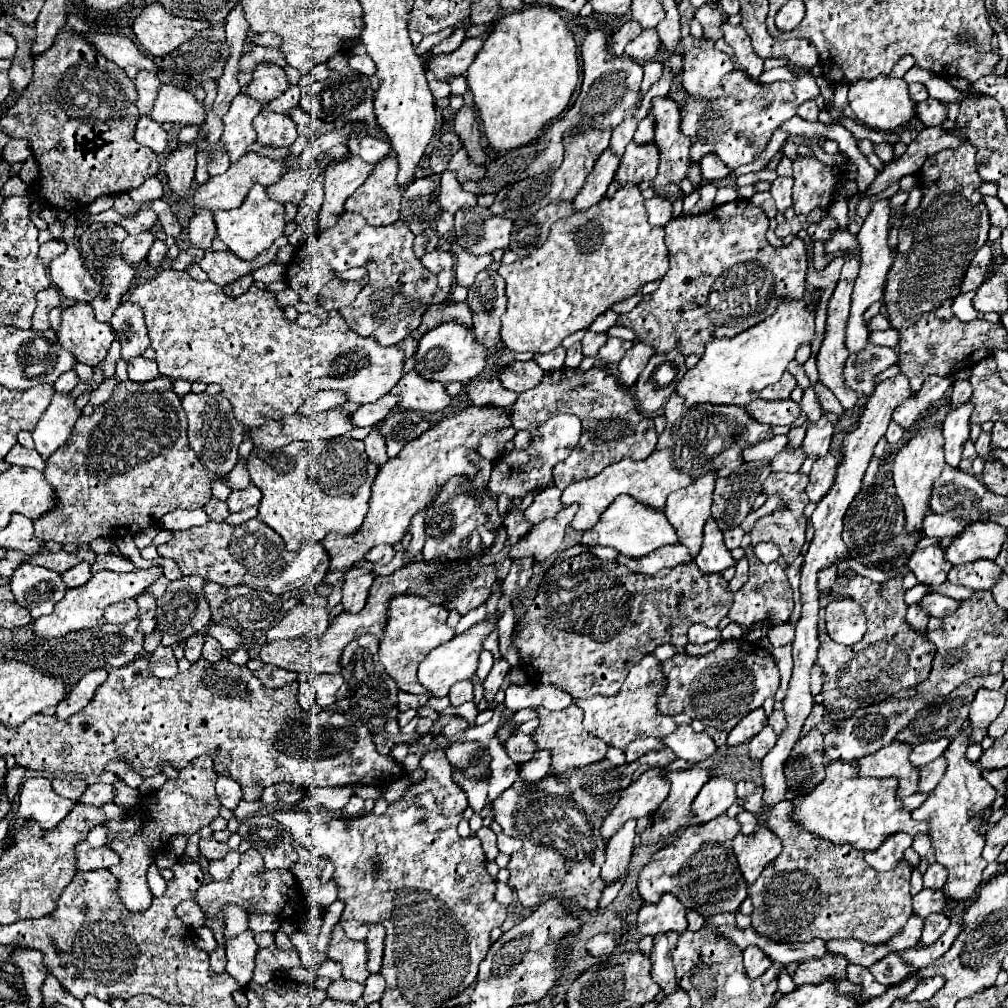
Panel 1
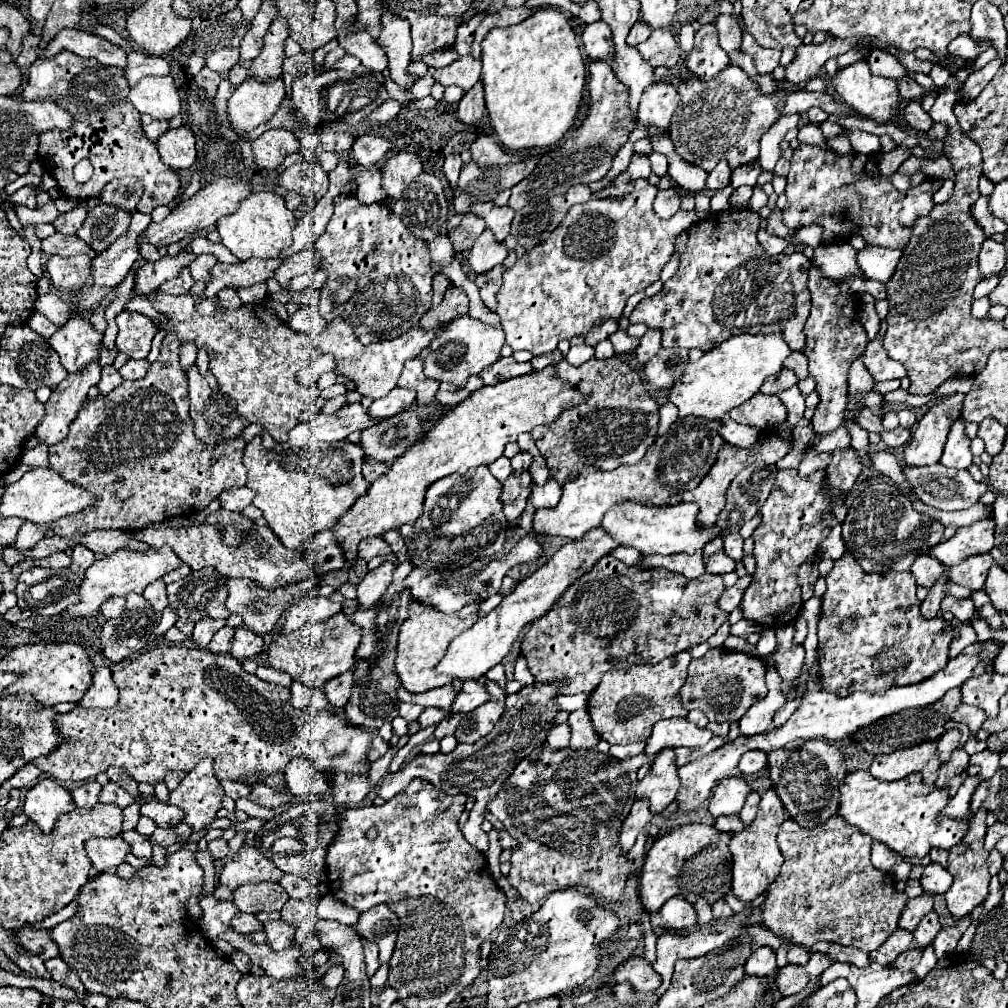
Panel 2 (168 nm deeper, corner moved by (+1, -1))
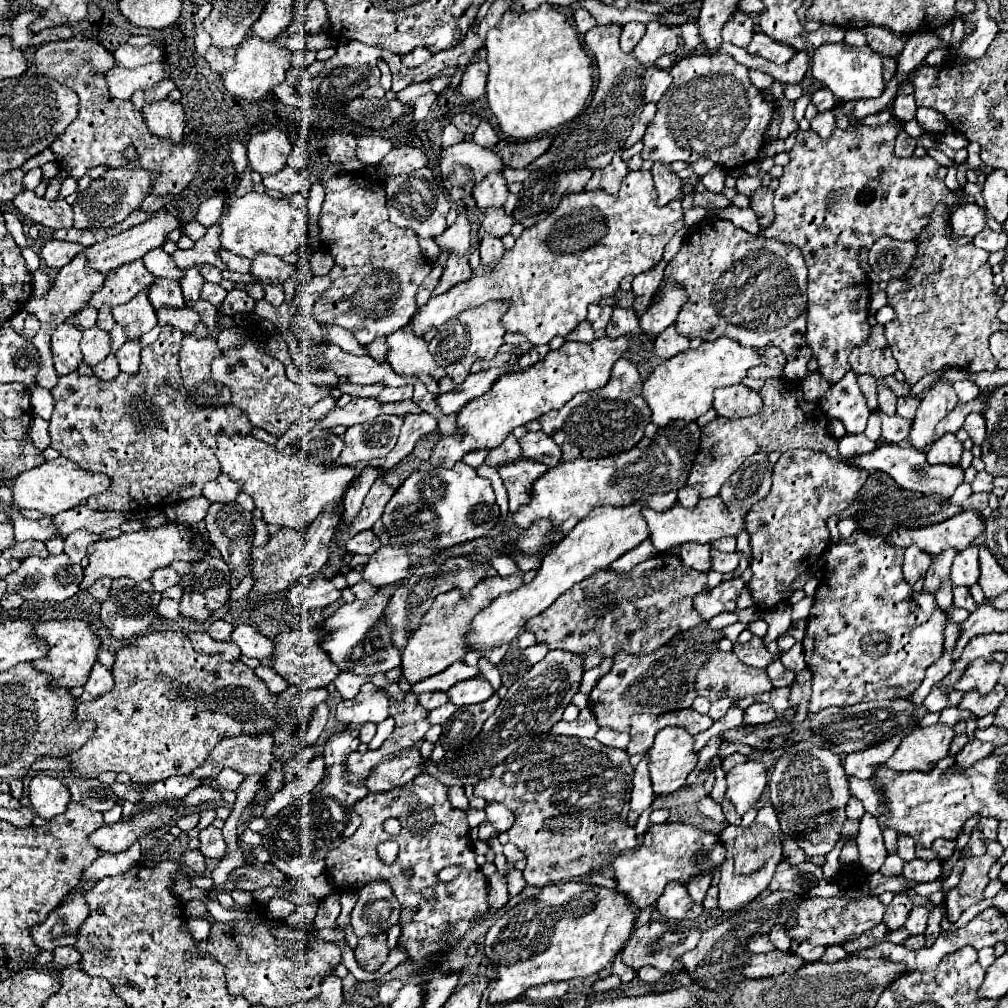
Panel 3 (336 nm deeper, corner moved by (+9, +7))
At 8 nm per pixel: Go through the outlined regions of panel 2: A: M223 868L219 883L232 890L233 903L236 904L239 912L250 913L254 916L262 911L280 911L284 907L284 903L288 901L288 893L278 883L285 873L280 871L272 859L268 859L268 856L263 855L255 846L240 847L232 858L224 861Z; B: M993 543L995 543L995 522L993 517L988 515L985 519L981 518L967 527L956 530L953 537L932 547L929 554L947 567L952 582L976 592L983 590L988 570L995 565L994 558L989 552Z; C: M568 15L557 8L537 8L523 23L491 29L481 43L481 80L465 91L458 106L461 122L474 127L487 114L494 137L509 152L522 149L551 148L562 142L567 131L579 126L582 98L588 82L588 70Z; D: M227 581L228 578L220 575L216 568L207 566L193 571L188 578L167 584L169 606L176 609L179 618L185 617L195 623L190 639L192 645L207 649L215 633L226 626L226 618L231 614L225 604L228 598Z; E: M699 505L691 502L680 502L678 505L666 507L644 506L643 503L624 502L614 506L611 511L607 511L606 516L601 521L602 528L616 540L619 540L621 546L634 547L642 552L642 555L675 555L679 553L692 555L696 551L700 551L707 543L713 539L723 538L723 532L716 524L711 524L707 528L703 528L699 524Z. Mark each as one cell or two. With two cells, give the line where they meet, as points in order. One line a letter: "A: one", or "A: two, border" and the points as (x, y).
A: two, border (277, 883), (270, 880), (245, 882), (232, 890)
B: two, border (989, 552), (972, 554), (958, 564), (947, 568)
C: two, border (481, 79), (483, 96), (486, 113)
D: two, border (225, 619), (211, 618), (205, 615), (195, 624)
E: one

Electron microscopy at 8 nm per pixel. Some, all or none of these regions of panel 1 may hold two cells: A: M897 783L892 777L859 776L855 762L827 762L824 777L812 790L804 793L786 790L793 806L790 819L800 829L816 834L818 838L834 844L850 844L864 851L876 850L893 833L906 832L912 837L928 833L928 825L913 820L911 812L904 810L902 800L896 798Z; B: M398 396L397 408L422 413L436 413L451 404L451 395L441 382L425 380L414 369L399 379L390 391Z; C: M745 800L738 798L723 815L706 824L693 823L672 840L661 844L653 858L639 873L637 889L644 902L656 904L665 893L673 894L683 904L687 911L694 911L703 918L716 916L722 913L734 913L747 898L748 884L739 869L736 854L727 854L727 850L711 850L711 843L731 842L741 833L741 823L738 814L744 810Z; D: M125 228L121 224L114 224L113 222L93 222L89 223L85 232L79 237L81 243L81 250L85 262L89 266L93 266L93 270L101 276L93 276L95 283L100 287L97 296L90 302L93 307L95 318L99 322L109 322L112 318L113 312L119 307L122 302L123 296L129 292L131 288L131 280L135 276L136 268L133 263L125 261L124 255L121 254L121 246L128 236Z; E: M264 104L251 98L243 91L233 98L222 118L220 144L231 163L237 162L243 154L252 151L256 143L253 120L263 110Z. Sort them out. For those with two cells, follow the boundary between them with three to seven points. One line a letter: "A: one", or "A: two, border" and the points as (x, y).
A: one
B: one
C: one
D: one
E: one

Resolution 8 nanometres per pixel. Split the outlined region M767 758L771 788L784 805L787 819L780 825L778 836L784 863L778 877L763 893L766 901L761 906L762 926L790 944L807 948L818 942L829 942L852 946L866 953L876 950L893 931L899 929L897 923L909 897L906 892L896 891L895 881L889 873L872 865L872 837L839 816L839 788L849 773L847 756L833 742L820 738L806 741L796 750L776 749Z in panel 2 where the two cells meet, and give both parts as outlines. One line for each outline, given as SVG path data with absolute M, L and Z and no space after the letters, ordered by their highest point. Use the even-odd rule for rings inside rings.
M823 739L806 741L796 750L784 748L771 751L767 755L771 788L784 805L787 818L798 823L799 827L812 829L815 824L825 823L839 816L840 784L848 776L846 758L833 742Z
M840 816L837 818L830 819L825 821L825 823L815 824L812 829L805 827L799 827L798 823L793 822L792 819L785 819L782 822L782 825L779 827L779 849L782 852L784 857L784 863L782 864L780 874L776 877L775 881L771 883L771 886L768 887L768 890L763 893L765 896L765 903L761 906L761 914L763 916L762 926L768 928L772 931L773 935L777 935L781 939L786 939L790 944L795 944L804 947L812 947L815 943L818 942L829 942L829 943L839 943L840 946L852 946L856 950L864 951L866 953L876 950L877 947L880 947L881 943L884 943L885 939L888 939L892 935L893 931L899 929L897 927L898 920L900 920L901 912L903 912L905 903L908 902L908 896L906 892L896 891L895 881L889 873L883 873L883 871L877 870L871 863L871 845L872 837L860 831L860 829L853 827L853 825L844 821Z

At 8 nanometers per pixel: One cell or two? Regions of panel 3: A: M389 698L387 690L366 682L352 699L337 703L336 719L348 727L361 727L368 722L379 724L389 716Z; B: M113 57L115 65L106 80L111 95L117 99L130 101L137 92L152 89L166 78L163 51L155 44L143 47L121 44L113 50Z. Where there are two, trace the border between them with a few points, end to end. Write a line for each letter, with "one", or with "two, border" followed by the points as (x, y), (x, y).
A: one
B: two, border (161, 62), (149, 62), (133, 68), (122, 66), (119, 63), (115, 64)

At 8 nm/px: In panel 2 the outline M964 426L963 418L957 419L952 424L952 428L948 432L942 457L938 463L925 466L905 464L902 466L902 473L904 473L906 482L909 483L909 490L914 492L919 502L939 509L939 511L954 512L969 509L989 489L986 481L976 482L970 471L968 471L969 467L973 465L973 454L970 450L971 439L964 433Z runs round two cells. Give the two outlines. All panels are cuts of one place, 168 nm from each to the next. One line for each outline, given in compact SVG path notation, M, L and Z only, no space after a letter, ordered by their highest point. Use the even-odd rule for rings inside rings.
M963 418L957 419L948 432L942 457L939 461L944 467L969 469L973 465L973 454L970 450L971 439L964 433L964 426Z
M939 462L925 466L903 464L902 473L909 483L909 490L914 492L919 502L943 512L969 509L989 489L986 481L976 482L968 469L948 468Z

